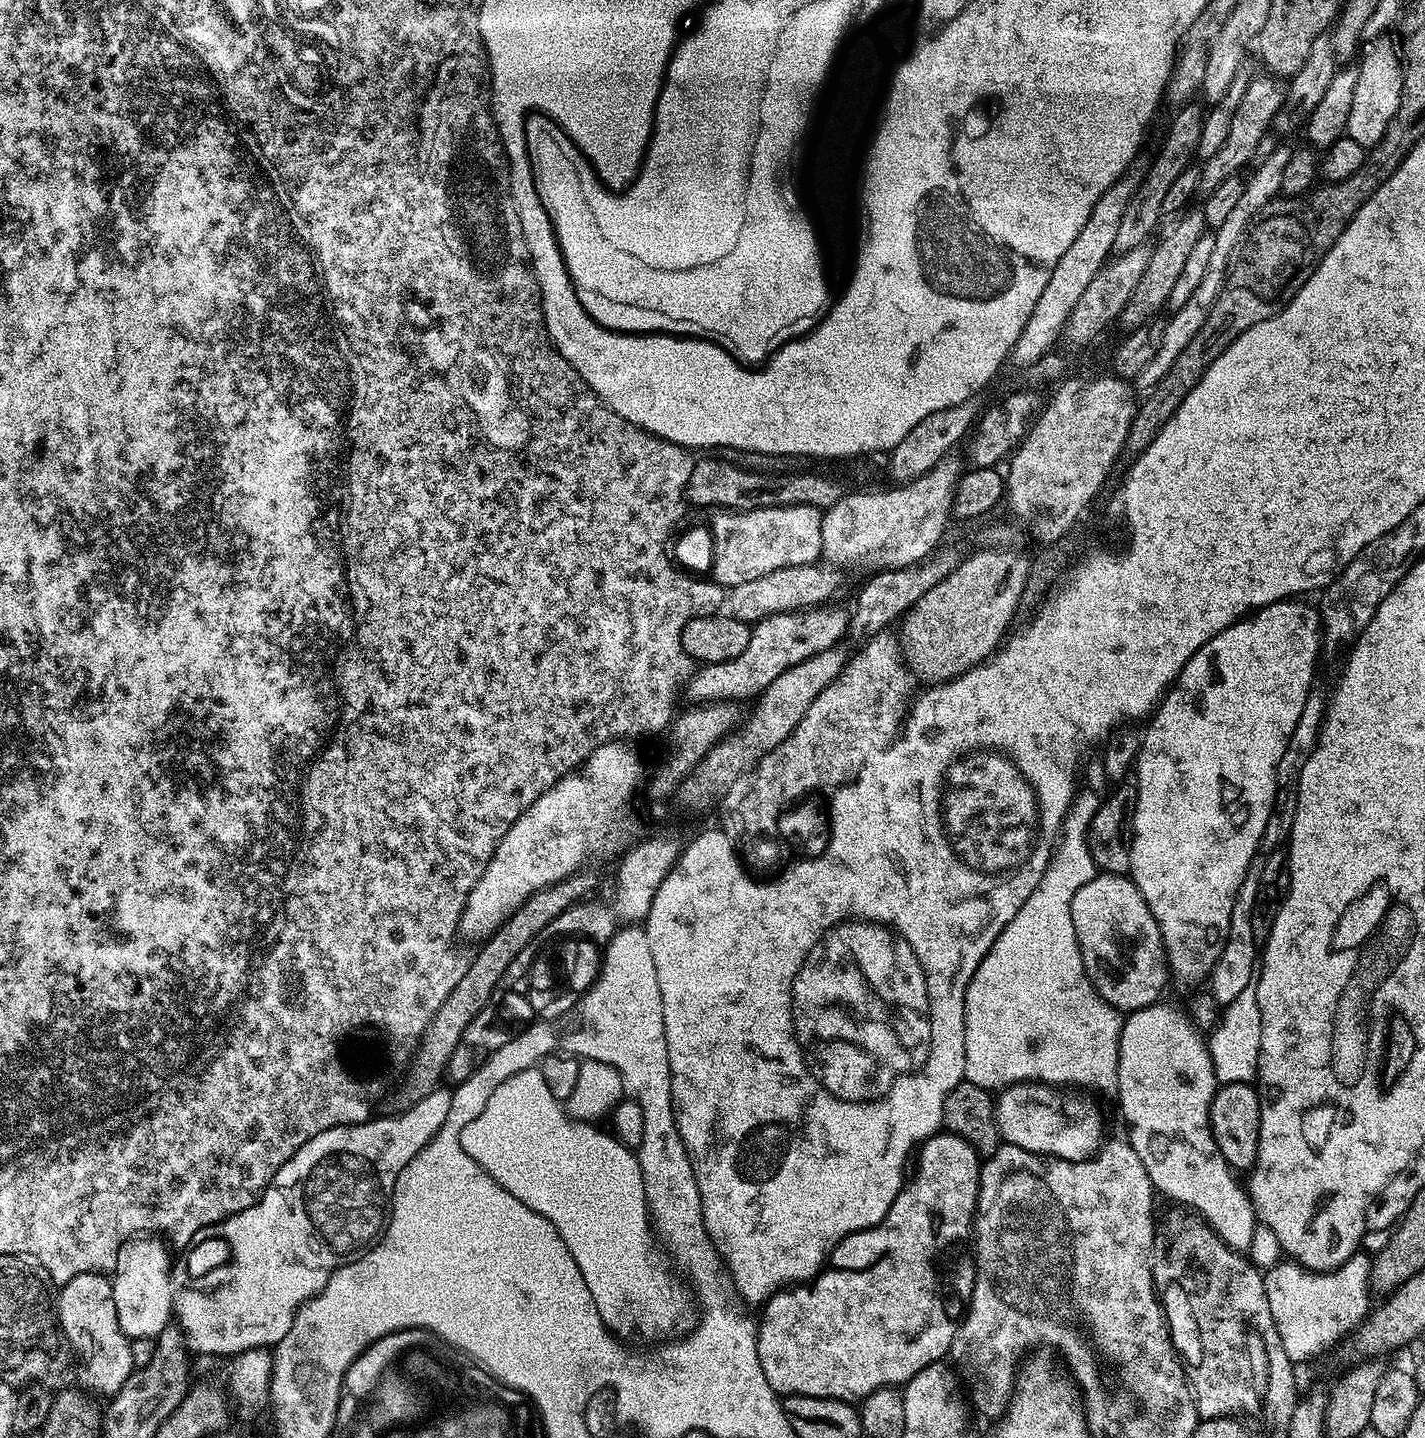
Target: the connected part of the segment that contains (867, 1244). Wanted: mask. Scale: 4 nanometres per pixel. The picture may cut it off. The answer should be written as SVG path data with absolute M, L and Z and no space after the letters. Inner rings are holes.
M941 1130L932 1136L929 1140L925 1140L923 1144L919 1145L918 1156L920 1152L920 1161L916 1164L916 1177L909 1179L905 1183L904 1187L900 1189L898 1198L894 1198L894 1202L890 1206L890 1210L886 1214L886 1218L882 1218L882 1222L878 1222L872 1228L863 1228L860 1232L850 1234L846 1238L842 1238L838 1242L836 1249L828 1255L826 1261L827 1267L817 1274L813 1279L803 1284L793 1284L789 1287L780 1289L769 1300L764 1301L762 1305L762 1311L758 1316L759 1332L757 1334L757 1350L758 1359L762 1364L762 1372L766 1374L766 1379L770 1386L781 1397L787 1397L790 1395L808 1395L817 1396L824 1399L838 1399L849 1402L859 1402L867 1398L870 1394L874 1394L874 1390L879 1388L896 1388L897 1386L903 1386L907 1384L910 1378L914 1378L914 1374L918 1374L922 1370L926 1370L926 1366L931 1364L941 1363L951 1353L952 1343L954 1342L954 1334L959 1330L960 1322L964 1319L967 1310L968 1303L972 1300L972 1291L974 1290L974 1282L976 1281L976 1258L974 1255L974 1225L976 1223L976 1203L978 1202L978 1192L980 1190L980 1166L982 1163L982 1157L980 1153L976 1152L974 1146L970 1142L963 1139L961 1136L957 1136L953 1132L947 1130Z

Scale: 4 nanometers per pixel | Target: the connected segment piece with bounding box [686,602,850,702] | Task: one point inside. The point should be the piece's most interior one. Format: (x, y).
(782, 640)

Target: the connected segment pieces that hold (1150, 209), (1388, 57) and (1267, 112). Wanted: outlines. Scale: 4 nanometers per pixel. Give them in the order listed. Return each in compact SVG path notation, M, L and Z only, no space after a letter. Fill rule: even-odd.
M1189 102L1184 107L1175 109L1173 116L1176 117L1173 118L1172 125L1169 126L1168 133L1165 134L1164 141L1161 142L1160 149L1157 150L1156 157L1153 158L1152 165L1148 168L1148 173L1141 178L1140 184L1138 180L1133 194L1128 200L1126 214L1122 214L1122 226L1118 226L1118 238L1116 239L1117 249L1124 251L1145 243L1149 239L1148 235L1152 230L1154 232L1161 223L1162 217L1165 215L1163 203L1170 185L1186 170L1188 165L1193 163L1194 157L1197 155L1202 138L1204 114L1205 109L1199 108L1196 102Z
M1377 38L1365 43L1359 60L1358 86L1354 86L1354 106L1350 106L1350 122L1346 136L1367 150L1379 142L1382 134L1386 134L1390 122L1398 114L1398 102L1402 102L1404 65L1398 55L1397 45L1395 48L1388 38Z
M1263 74L1260 78L1252 78L1238 104L1237 113L1230 122L1230 134L1226 142L1222 142L1222 150L1214 154L1210 159L1203 161L1200 168L1200 184L1205 189L1211 190L1222 182L1222 178L1230 178L1237 175L1247 163L1253 161L1256 146L1266 132L1271 129L1276 114L1285 107L1287 103L1287 83L1279 77Z

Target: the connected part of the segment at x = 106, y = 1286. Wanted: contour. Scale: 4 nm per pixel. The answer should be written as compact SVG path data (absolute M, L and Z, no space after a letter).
M87 1272L78 1274L78 1278L70 1278L70 1282L59 1289L56 1314L60 1317L62 1330L72 1343L72 1351L78 1361L74 1368L75 1383L93 1397L115 1396L118 1390L122 1390L122 1382L130 1378L134 1369L130 1358L132 1340L118 1326L111 1279L98 1272Z

